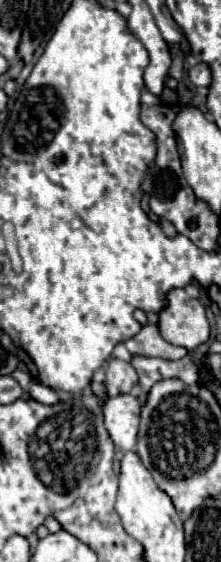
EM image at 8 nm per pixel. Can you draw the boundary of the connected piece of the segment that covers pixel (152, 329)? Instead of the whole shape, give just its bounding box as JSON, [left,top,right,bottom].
[124,324,188,360]

